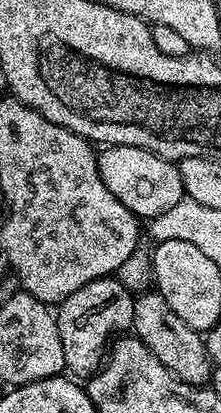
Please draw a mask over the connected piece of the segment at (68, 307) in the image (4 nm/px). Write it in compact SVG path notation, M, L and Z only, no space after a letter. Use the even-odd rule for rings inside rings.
M105 276L102 280L87 282L87 286L75 290L75 294L56 305L55 315L65 367L74 377L92 376L101 367L114 337L132 329L134 299L134 293L120 279Z

